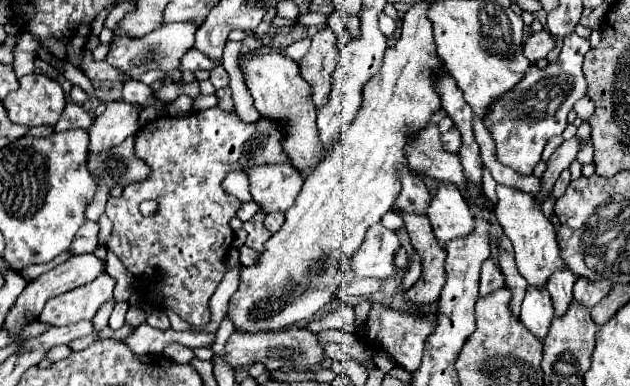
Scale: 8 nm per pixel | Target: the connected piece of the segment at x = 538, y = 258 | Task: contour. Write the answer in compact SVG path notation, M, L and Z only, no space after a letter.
M497 185L497 207L495 207L495 217L499 225L503 227L505 235L511 239L513 249L515 249L515 263L519 273L525 277L525 281L537 289L545 289L549 277L557 271L563 269L561 257L559 257L559 247L555 239L555 227L545 215L541 213L541 207L533 203L533 195Z

